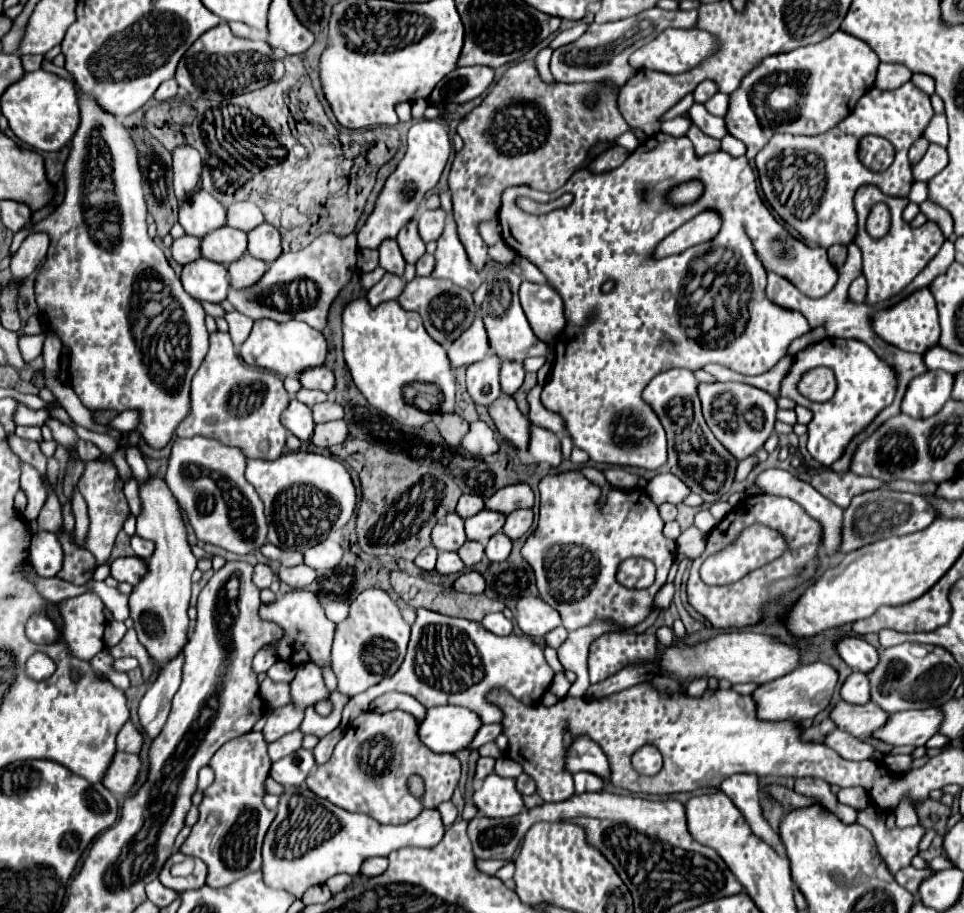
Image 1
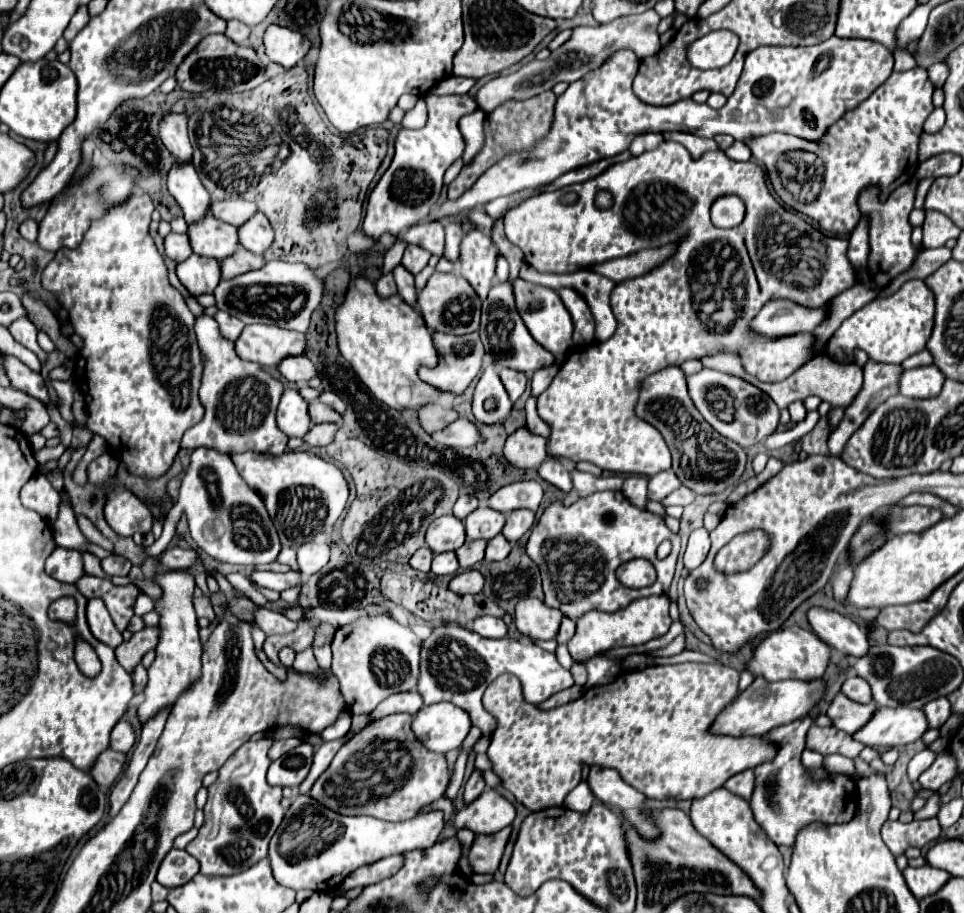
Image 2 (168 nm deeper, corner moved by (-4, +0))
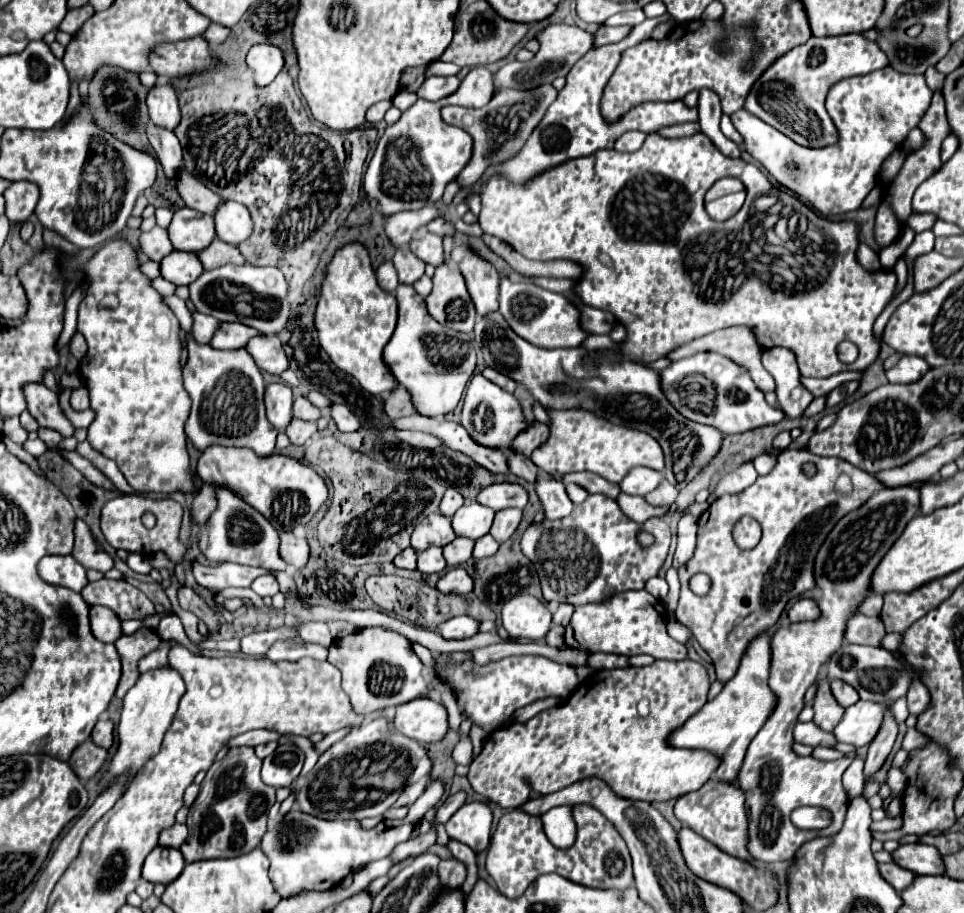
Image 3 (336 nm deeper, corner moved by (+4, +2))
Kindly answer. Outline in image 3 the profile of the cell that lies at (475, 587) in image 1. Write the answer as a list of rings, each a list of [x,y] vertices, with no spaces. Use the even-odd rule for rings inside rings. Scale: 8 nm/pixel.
[[[454,567],[438,581],[438,589],[442,593],[458,593],[458,595],[470,593],[472,591],[472,577],[466,573],[466,569]]]

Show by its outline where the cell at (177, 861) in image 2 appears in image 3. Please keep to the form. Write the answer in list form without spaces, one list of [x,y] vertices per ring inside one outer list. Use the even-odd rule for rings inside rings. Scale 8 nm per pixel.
[[[156,847],[144,861],[142,877],[150,883],[172,883],[184,869],[186,861],[178,849],[172,847]]]

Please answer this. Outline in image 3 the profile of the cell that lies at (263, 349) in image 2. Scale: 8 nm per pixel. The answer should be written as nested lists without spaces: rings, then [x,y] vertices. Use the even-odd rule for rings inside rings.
[[[222,323],[216,335],[212,337],[210,345],[214,349],[240,349],[248,343],[248,339],[260,335],[258,331],[252,331],[252,327],[244,327],[240,323]]]

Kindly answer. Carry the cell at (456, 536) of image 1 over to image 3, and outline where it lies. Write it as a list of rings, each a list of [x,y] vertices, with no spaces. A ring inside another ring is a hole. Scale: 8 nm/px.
[[[432,513],[416,525],[416,529],[412,533],[412,547],[416,551],[422,551],[432,545],[444,547],[454,539],[456,539],[456,533],[450,525],[450,519],[442,513]]]

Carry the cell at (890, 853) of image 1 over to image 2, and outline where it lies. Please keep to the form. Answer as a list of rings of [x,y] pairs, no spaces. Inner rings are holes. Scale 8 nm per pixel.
[[[926,819],[926,821],[912,821],[912,823],[898,823],[898,821],[886,821],[882,825],[882,841],[894,855],[902,855],[908,847],[922,849],[926,843],[938,839],[942,833],[942,827],[938,819]]]

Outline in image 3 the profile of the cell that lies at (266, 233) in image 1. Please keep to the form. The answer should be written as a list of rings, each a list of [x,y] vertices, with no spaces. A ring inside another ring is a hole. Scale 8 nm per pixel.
[[[224,201],[224,205],[214,215],[218,239],[240,245],[252,233],[252,215],[248,215],[246,207],[236,201]]]

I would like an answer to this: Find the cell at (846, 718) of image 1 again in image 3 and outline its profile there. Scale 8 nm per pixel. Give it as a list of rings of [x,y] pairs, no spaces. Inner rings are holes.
[[[822,675],[820,683],[818,683],[816,699],[814,699],[814,721],[816,721],[816,725],[824,731],[834,731],[840,717],[844,717],[844,711],[846,709],[842,709],[840,703],[836,703],[836,699],[830,691],[830,681]]]

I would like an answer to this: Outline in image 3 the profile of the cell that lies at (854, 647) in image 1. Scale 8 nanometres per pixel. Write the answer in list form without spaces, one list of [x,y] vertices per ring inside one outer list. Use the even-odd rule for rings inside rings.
[[[798,599],[794,603],[794,607],[790,609],[788,617],[792,623],[798,623],[798,621],[816,621],[820,619],[822,611],[818,607],[818,603],[814,599]]]

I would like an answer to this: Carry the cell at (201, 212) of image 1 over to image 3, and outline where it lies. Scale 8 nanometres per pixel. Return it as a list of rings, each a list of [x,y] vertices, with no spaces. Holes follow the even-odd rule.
[[[148,125],[148,139],[152,149],[156,151],[156,159],[162,165],[166,177],[170,181],[174,181],[176,171],[180,171],[180,167],[184,165],[182,161],[182,145],[176,139],[176,135],[172,131]]]

